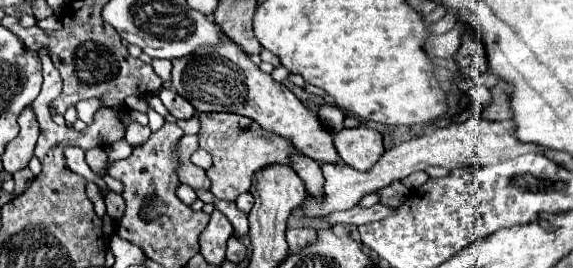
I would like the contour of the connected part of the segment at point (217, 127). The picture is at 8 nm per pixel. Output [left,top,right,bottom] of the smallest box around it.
[197,113,295,201]

